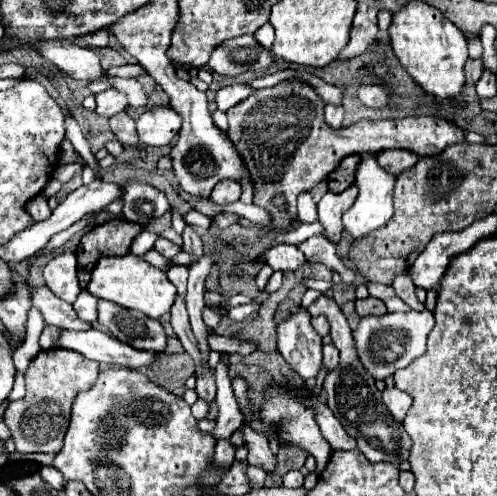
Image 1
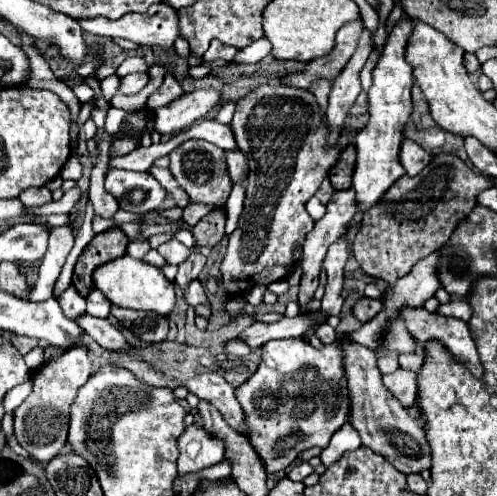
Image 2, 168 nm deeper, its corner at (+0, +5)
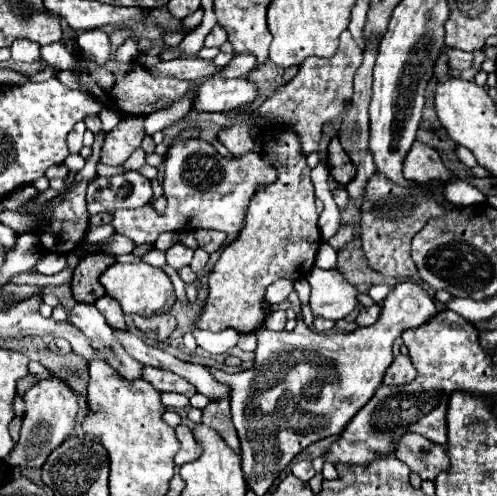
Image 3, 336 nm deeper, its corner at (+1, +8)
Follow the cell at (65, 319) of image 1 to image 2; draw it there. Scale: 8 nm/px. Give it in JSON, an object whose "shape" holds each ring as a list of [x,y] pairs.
{"shape":[[[82,315],[76,321],[94,341],[98,341],[104,349],[112,351],[134,351],[136,347],[128,343],[128,339],[122,335],[118,327],[114,327],[108,319],[98,319],[92,315]]]}

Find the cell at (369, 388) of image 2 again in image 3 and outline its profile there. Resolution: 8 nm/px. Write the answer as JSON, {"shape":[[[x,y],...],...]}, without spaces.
{"shape":[[[405,432],[395,446],[395,456],[409,466],[411,472],[417,472],[423,480],[433,480],[439,468],[447,468],[445,448],[433,444],[417,432]]]}

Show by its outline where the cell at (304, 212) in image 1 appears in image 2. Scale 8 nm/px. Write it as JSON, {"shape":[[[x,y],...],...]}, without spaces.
{"shape":[[[312,197],[312,199],[306,203],[306,209],[308,209],[308,213],[310,213],[310,217],[312,217],[314,221],[318,221],[318,219],[324,215],[324,211],[326,211],[326,207],[324,207],[316,197]]]}

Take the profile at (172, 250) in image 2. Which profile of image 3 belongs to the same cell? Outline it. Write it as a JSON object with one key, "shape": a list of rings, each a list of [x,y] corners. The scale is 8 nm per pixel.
{"shape":[[[177,242],[177,244],[173,244],[171,248],[165,250],[165,258],[167,258],[167,264],[169,264],[171,268],[181,270],[183,266],[187,266],[187,264],[191,262],[191,258],[193,258],[193,250],[187,248],[185,244]]]}

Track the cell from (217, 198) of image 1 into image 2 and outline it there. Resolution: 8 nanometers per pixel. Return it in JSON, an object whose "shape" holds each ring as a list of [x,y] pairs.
{"shape":[[[240,149],[226,151],[226,163],[228,163],[228,171],[234,183],[242,181],[248,175],[248,157]]]}

